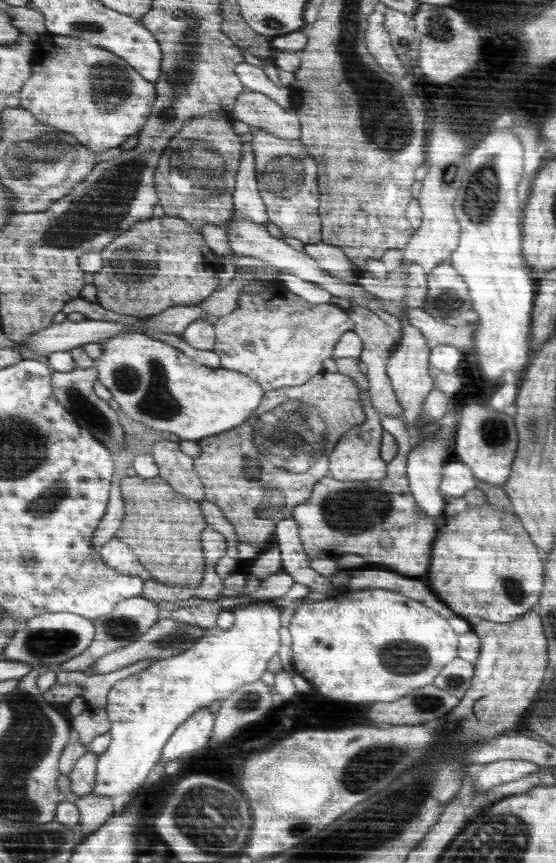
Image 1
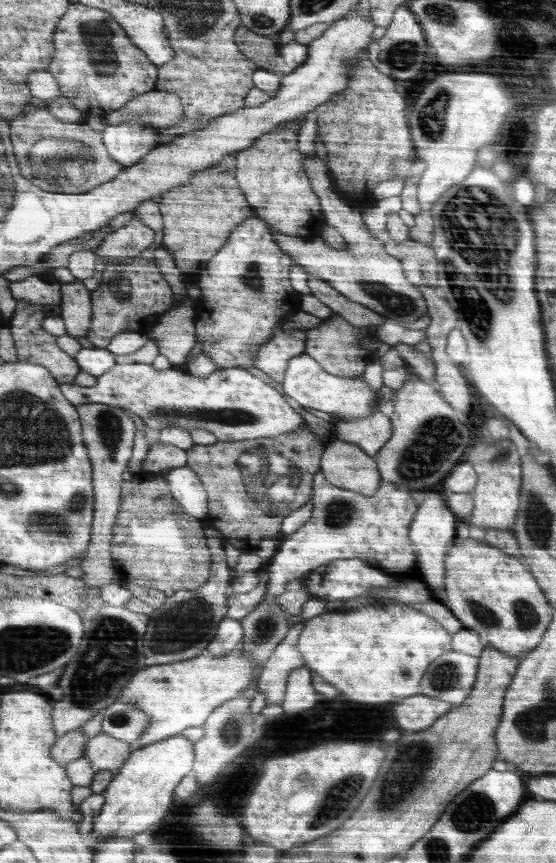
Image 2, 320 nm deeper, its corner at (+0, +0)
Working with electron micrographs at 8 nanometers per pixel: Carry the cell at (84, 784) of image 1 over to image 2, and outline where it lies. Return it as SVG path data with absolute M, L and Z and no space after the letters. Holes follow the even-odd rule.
M106 733L98 734L90 739L86 750L86 758L91 762L95 772L116 772L132 753L129 743Z

